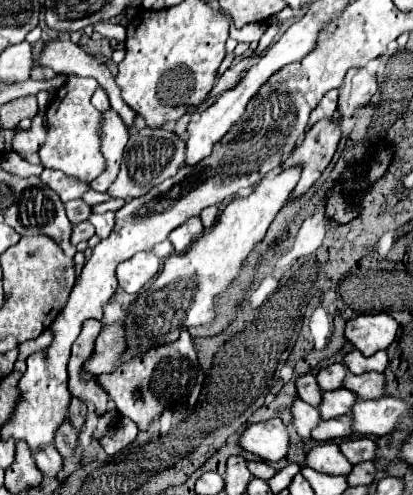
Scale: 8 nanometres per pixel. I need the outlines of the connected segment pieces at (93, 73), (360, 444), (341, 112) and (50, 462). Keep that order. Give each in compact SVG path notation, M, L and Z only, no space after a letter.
M68 35L60 37L60 41L48 43L36 63L46 65L46 67L54 69L56 73L64 73L64 75L74 73L74 75L80 75L80 77L94 77L94 79L100 83L100 87L108 93L112 109L114 109L114 111L124 119L124 123L132 129L132 123L134 123L136 113L122 101L120 89L118 89L118 85L114 83L114 77L112 77L112 73L108 71L108 67L98 65L96 61L90 61L90 55L88 55L84 49L80 49L78 45L74 45L74 43L68 39Z
M354 439L354 441L340 443L340 449L352 465L358 465L358 463L362 463L362 459L372 461L376 457L378 445L370 439Z
M350 69L350 73L346 73L344 85L340 89L340 101L338 101L338 109L336 109L334 117L340 123L354 117L358 113L358 109L362 109L370 103L370 97L376 91L378 91L376 77Z
M54 447L54 449L42 449L42 453L34 453L34 457L36 457L38 469L40 469L44 475L56 479L58 473L62 471L62 457L60 457L60 453L56 451L56 447Z

